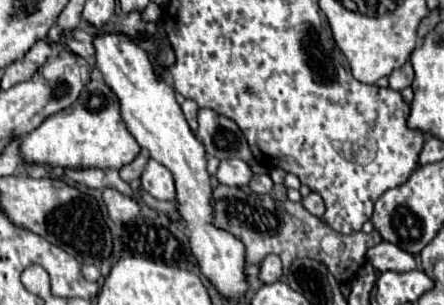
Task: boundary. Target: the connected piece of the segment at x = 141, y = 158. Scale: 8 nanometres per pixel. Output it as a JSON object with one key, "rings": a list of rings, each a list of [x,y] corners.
{"rings":[[[142,151],[132,163],[128,163],[126,167],[122,167],[120,169],[120,177],[126,181],[126,183],[132,183],[132,181],[136,181],[136,179],[140,179],[140,175],[142,175],[142,171],[144,171],[144,167],[146,167],[146,163],[148,163],[148,153],[146,151]]]}

